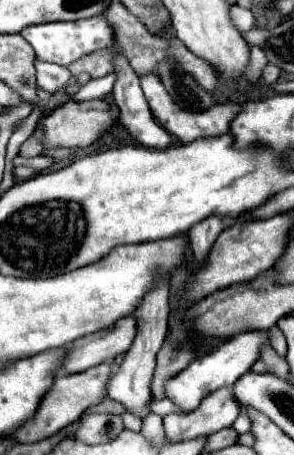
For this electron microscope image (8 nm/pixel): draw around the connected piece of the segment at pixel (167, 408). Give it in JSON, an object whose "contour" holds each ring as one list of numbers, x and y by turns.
{"contour":[[163,398,159,402,151,404,151,412,159,414,159,416,167,416,167,414,183,414,177,406,173,406,173,402,169,402,169,398]]}

